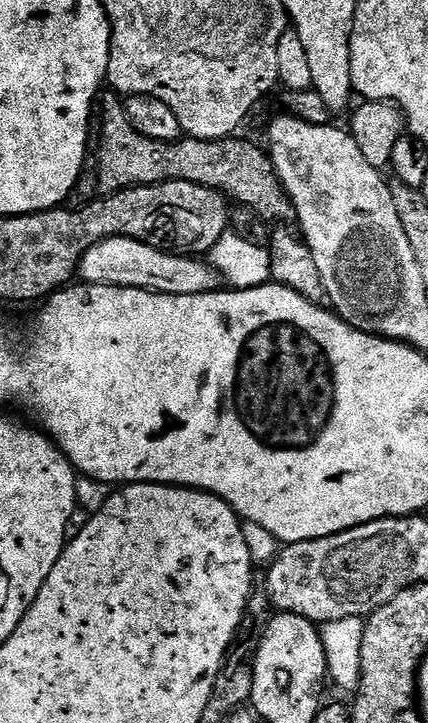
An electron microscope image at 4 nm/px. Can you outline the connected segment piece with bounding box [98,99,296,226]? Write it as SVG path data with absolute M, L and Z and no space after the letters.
M119 99L104 104L104 125L100 128L100 192L111 194L123 188L140 188L144 184L165 184L171 180L194 182L212 188L229 201L254 210L262 219L280 226L283 220L296 220L292 199L280 185L271 155L263 147L248 140L194 140L181 138L176 142L158 142L138 134L124 115Z

